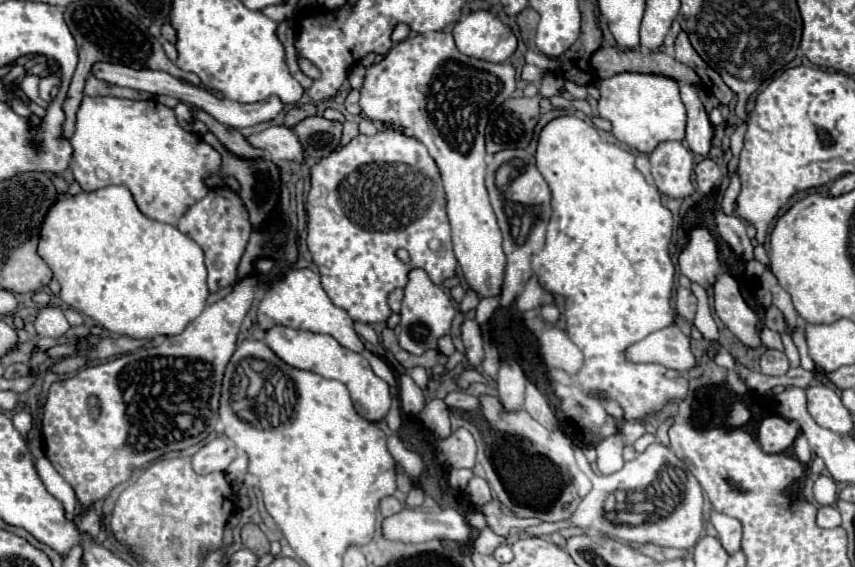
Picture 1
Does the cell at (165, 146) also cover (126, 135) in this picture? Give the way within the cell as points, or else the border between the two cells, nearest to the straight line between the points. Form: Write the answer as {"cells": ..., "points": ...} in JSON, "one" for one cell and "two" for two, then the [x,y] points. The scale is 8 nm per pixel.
{"cells":"one","points":[[145,145]]}

